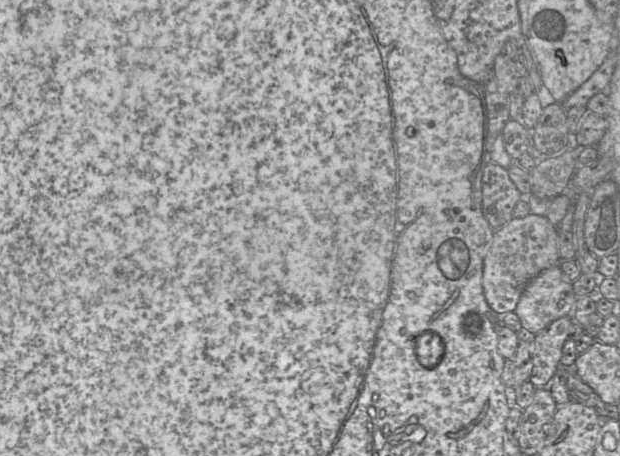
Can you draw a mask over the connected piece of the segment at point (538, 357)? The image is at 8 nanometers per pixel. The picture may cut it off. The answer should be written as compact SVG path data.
M571 316L561 317L534 335L533 369L529 380L537 388L549 388L561 365L562 349L568 339L572 322Z

